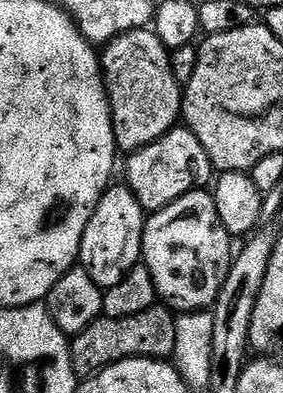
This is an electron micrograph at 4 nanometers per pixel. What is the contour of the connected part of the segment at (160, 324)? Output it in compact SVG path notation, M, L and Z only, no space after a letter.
M155 304L148 312L127 318L100 317L83 334L73 339L70 358L79 375L90 376L125 358L169 359L176 348L176 314L165 304Z

